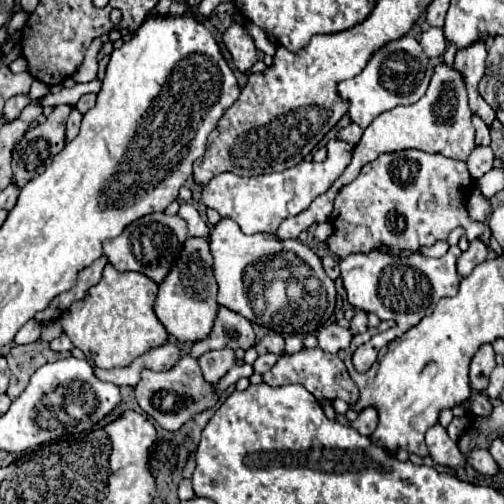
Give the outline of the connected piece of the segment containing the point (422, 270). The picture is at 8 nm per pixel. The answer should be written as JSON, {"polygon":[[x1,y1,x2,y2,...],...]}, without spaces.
{"polygon":[[450,246,444,258,428,258,422,254,396,258,378,250,374,250,372,254,350,254,348,258,340,260,340,278,344,282,348,302,356,310,374,312,380,320,396,320,398,326,408,330,416,326,440,298,454,296,458,292,458,256,458,246]]}

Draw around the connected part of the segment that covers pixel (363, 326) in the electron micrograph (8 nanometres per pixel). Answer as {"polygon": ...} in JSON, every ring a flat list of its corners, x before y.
{"polygon":[[356,312,356,316,350,322,350,332,352,334,364,334,368,330,368,316,364,312]]}

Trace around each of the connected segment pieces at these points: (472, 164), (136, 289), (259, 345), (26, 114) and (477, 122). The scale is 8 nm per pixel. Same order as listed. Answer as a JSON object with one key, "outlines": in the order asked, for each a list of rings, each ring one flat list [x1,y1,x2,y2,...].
{"outlines":[[[474,148,474,152,470,154,470,158,468,158,466,164,468,164,468,168,470,168,472,178,478,180,478,178,482,178,482,176,486,174,488,168,494,166,494,154,492,154,492,150,489,149,478,150,478,148]],[[112,264,104,266,102,278,96,286,90,286,86,296,80,302,74,302,62,316,62,328,64,334,72,340,76,348,80,348,84,354,90,356,90,360,100,368,116,368,116,366,128,366,136,356,144,354,146,350,154,346,162,346,168,340,168,332,162,326,162,322,154,314,154,300,156,300,158,284,150,280,148,276,140,272,118,272]],[[276,332,272,334,266,334,264,338,260,338,256,342,256,352,258,354,268,354,268,352,274,352,274,354,282,354,284,352,284,338]],[[38,98,38,100,30,100,30,104,22,110,22,114,20,114,20,118,24,120,24,122,28,122,28,124,32,124,40,114,42,114,42,104,40,104,42,100]],[[472,116,472,122,474,122,474,128,476,128,476,144,478,146,488,146,490,144,488,126,480,118,476,118,476,116]]]}

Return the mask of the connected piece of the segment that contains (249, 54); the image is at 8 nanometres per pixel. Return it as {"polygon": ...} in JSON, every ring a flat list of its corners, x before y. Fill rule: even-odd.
{"polygon":[[232,24,222,34,222,42,226,44,232,62,240,72,248,72,250,66,258,60,258,50,242,24]]}

